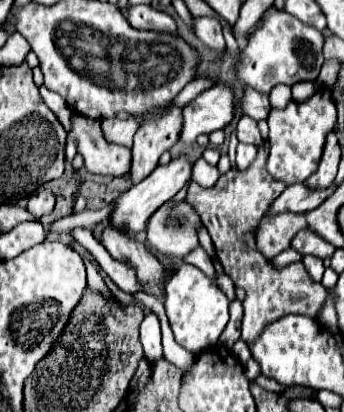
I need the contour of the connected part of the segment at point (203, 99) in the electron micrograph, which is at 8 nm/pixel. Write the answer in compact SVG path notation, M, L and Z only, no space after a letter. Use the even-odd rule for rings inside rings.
M214 86L198 94L182 108L184 126L180 142L192 144L200 134L210 134L224 128L234 114L234 94L228 86Z

